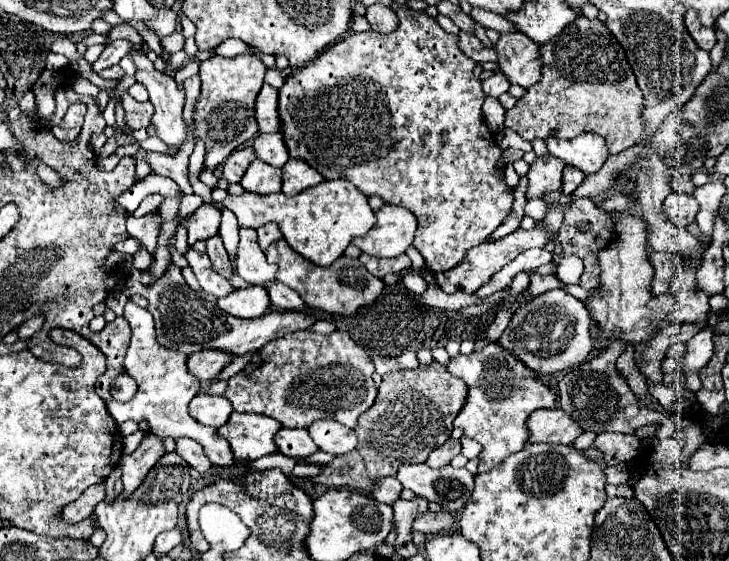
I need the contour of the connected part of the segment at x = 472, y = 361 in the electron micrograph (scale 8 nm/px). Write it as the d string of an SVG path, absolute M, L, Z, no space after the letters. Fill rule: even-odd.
M489 343L471 355L459 353L457 357L451 357L447 371L467 383L467 399L453 425L463 429L465 437L475 439L483 445L483 451L479 455L479 473L495 469L505 457L525 447L525 419L535 409L555 407L555 393L537 379L535 371L519 363L519 359L515 359L515 355L511 355L507 349L499 347L499 343Z

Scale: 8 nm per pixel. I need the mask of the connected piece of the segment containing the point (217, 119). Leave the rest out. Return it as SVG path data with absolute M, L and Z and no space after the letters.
M213 55L211 59L201 63L201 95L195 103L193 121L197 135L205 141L205 169L215 171L219 163L223 163L235 149L255 137L255 95L259 95L263 87L263 75L267 67L261 59L253 55L237 55L233 59L225 59Z

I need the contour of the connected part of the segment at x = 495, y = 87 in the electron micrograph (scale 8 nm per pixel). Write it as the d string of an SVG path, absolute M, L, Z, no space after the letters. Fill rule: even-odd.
M497 71L493 73L489 79L483 81L483 91L489 95L489 97L499 97L503 93L507 93L511 83L507 83L507 79L503 79L503 71Z

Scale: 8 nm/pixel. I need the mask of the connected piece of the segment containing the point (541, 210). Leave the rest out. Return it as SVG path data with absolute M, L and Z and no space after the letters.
M542 199L528 200L524 208L524 214L536 222L541 220L545 213L547 213L547 204Z

